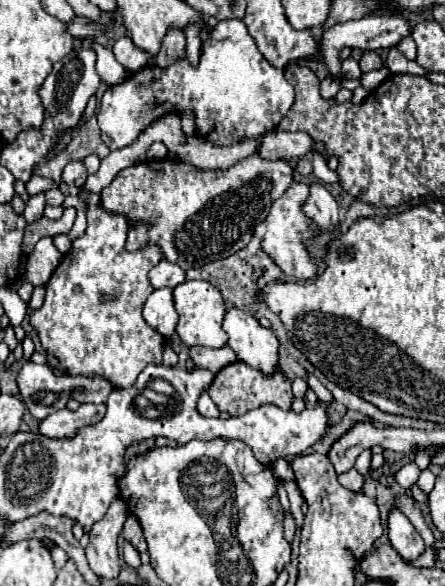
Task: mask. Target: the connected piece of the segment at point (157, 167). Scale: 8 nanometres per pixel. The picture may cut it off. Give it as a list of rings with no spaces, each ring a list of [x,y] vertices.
[[[258,154],[248,156],[246,160],[236,162],[232,168],[218,172],[200,172],[194,166],[184,164],[182,160],[164,158],[164,160],[138,162],[134,166],[124,168],[114,178],[114,182],[100,192],[102,198],[100,204],[108,212],[126,214],[128,218],[134,220],[134,228],[130,230],[126,242],[128,250],[138,250],[148,242],[152,242],[162,248],[166,260],[178,264],[182,270],[190,270],[190,268],[202,268],[208,262],[222,260],[242,250],[250,242],[254,228],[268,216],[272,202],[278,200],[292,182],[294,182],[294,168],[288,160],[266,160],[260,158]]]

